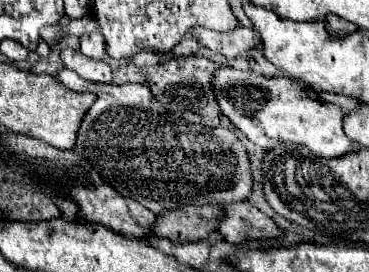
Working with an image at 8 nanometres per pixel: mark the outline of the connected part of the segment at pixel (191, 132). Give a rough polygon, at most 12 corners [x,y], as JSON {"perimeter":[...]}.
{"perimeter":[[147,84],[97,98],[75,152],[151,212],[251,192],[239,132],[175,118]]}

